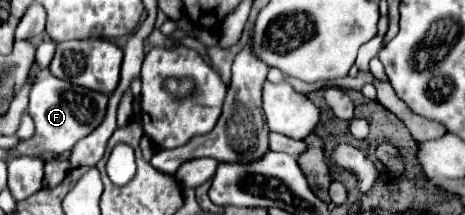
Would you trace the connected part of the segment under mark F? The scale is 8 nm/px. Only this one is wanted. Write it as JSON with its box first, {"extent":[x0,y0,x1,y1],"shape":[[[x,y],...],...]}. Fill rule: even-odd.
{"extent":[16,62,108,156],"shape":[[[32,62],[30,74],[28,74],[32,88],[30,88],[30,106],[28,114],[32,116],[36,124],[36,134],[32,140],[24,140],[18,144],[16,152],[20,156],[40,156],[42,152],[58,152],[66,154],[74,148],[78,140],[88,136],[104,118],[108,96],[100,92],[90,92],[82,86],[74,86],[70,82],[58,80],[52,76],[48,68],[40,68],[36,62]],[[22,150],[22,152],[20,152]]]}

